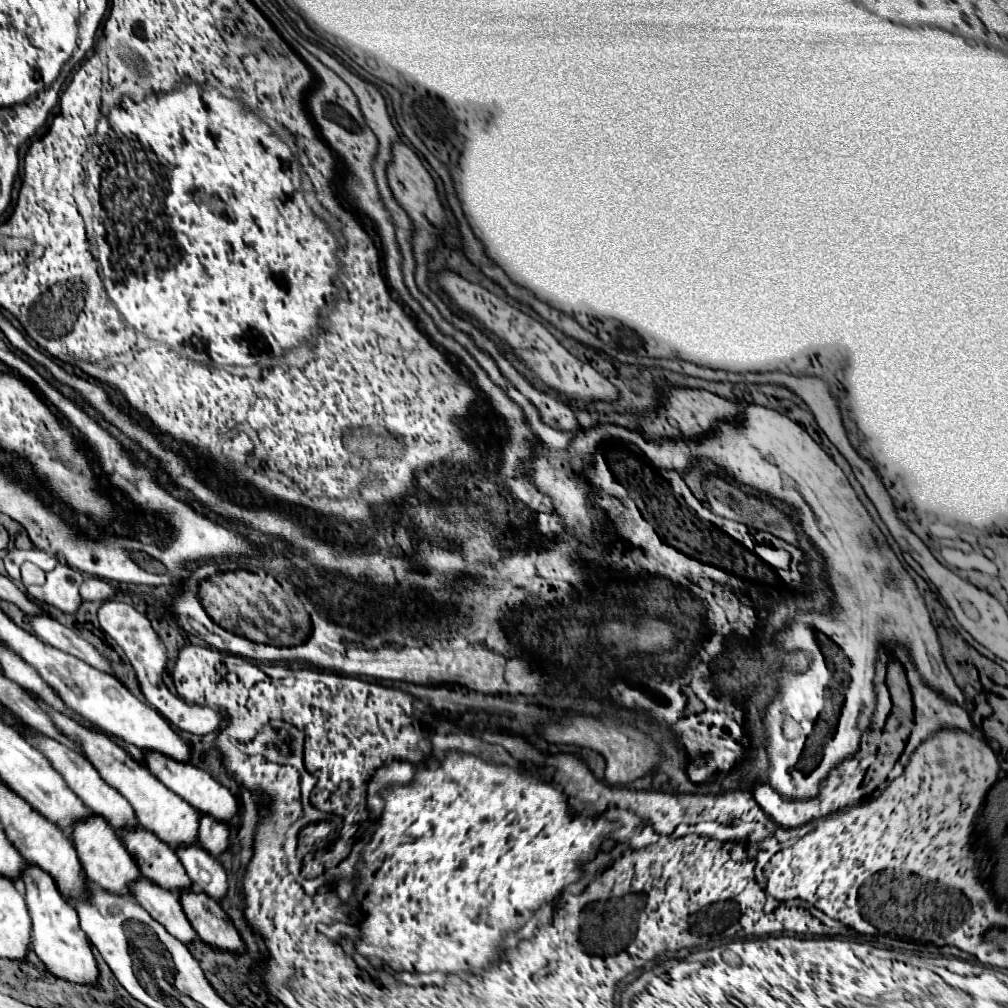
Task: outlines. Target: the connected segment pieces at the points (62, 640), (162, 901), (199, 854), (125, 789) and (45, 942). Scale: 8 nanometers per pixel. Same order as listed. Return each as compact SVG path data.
M34 616L30 618L30 626L34 628L34 632L38 634L40 640L48 642L50 646L80 658L82 662L86 662L88 666L106 672L110 676L116 676L112 670L112 662L110 658L106 658L104 654L100 654L88 640L84 640L82 636L78 636L74 630L62 626L60 622L46 618L46 616Z
M144 876L132 888L136 892L136 902L156 922L160 922L170 936L174 936L182 944L192 944L198 940L198 934L188 922L178 896L172 896L172 892L164 892L164 888L156 888L156 884L152 884Z
M198 846L190 848L188 852L180 852L178 858L184 864L186 874L190 876L194 890L204 892L218 902L226 896L228 876L216 858L212 858L208 852L202 852L202 848Z
M52 716L52 720L56 720L56 726L60 728L60 732L66 732L66 736L72 736L72 740L78 740L82 744L86 758L92 760L92 764L96 766L100 776L104 780L108 780L108 784L118 788L120 794L124 794L124 798L136 810L136 816L138 816L142 828L156 834L172 850L190 848L190 846L198 844L200 816L198 816L196 808L192 808L188 802L184 802L180 796L176 796L172 790L168 790L164 784L160 784L160 780L156 776L152 776L150 772L144 772L144 768L140 768L140 764L132 764L132 758L118 744L112 744L112 740L108 740L108 736L98 734L98 732L88 732L88 730L80 728L80 724L72 724L72 720L64 720L64 716Z
M28 868L28 876L24 876L24 880L26 878L28 878L28 884L24 884L24 898L26 898L28 910L30 910L30 918L32 918L32 950L36 952L38 960L56 978L68 980L68 982L78 984L78 986L100 988L98 986L98 980L100 980L98 964L96 964L96 958L92 954L88 936L78 926L78 914L76 914L74 906L70 902L66 902L60 896L60 892L56 892L56 884L52 884L52 878L50 876L44 876L44 872L36 872L36 868Z

